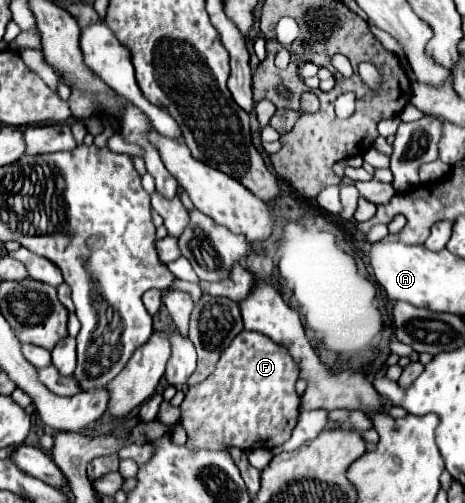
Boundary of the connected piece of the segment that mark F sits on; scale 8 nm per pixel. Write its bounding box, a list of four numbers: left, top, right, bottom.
[179,331,299,451]

